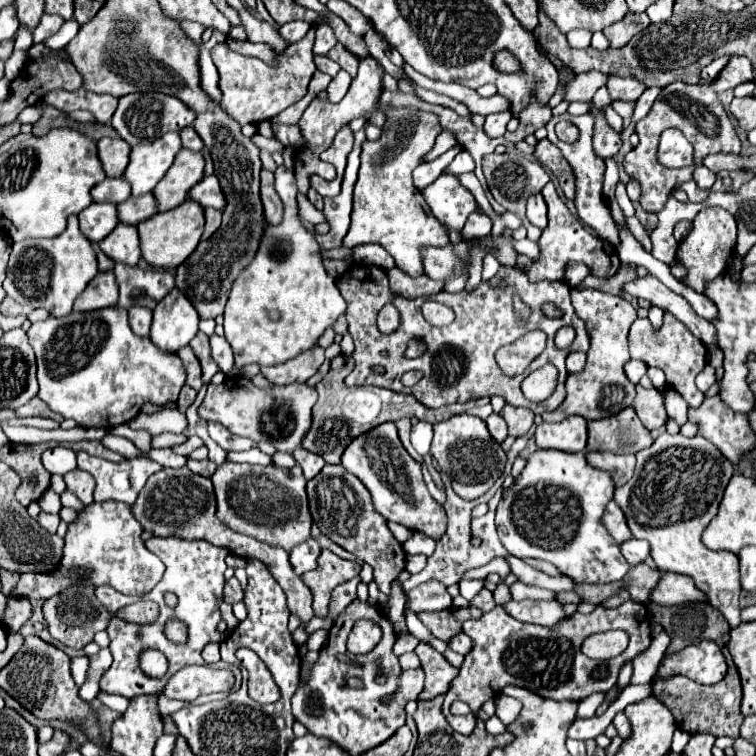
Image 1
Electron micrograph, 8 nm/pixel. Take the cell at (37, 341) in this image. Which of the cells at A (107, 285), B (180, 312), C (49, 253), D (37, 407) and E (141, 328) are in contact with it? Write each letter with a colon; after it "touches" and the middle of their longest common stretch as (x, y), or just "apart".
A: touches (94, 310)
B: touches (158, 348)
C: touches (61, 316)
D: touches (49, 407)
E: touches (131, 328)

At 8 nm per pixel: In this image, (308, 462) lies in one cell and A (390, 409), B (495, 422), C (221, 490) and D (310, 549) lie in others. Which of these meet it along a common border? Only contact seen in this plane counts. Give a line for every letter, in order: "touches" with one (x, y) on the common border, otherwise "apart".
A: touches (315, 454)
B: apart
C: touches (301, 470)
D: apart

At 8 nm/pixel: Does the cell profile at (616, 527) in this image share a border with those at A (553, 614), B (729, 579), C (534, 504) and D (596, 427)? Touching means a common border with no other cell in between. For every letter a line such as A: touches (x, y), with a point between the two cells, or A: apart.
A: apart
B: touches (624, 516)
C: touches (605, 527)
D: apart

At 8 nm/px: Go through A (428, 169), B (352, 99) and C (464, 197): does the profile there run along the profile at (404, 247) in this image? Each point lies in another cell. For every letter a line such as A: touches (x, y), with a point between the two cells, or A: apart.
A: touches (412, 178)
B: touches (385, 121)
C: touches (431, 210)

